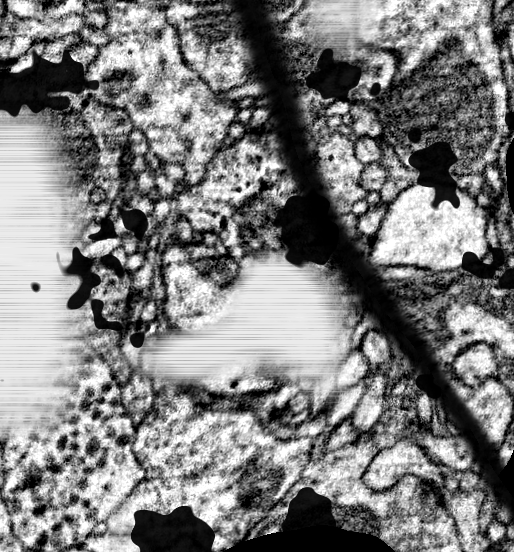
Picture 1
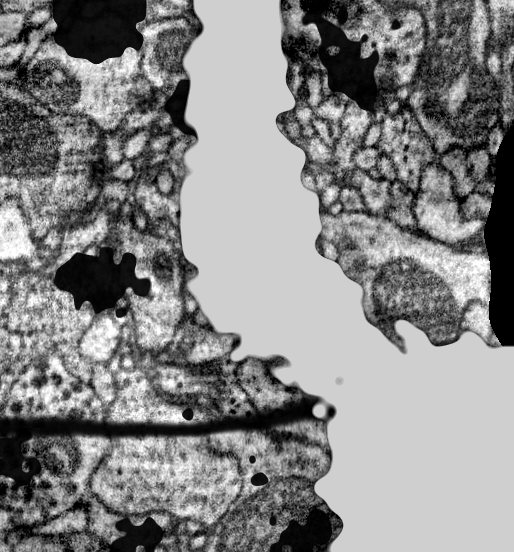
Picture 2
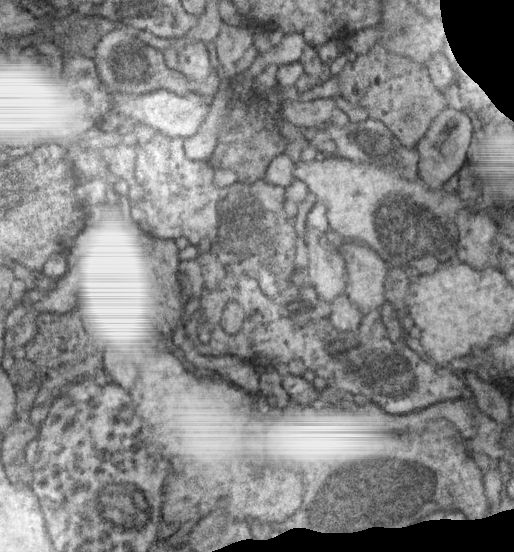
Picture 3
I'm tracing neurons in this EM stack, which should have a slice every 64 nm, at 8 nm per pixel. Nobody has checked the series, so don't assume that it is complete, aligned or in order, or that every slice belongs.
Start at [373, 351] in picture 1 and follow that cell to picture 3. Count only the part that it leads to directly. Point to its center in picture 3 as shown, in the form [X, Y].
[325, 270]

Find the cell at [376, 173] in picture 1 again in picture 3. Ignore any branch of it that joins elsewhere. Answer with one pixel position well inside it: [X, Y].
[305, 115]

